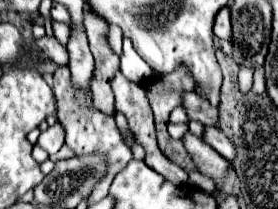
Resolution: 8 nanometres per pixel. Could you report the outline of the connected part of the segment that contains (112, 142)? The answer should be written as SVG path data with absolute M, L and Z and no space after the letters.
M60 66L54 72L52 90L56 96L56 116L64 124L66 130L65 144L74 154L84 156L84 154L92 154L92 152L102 152L108 156L108 162L112 166L122 166L122 168L132 160L132 152L124 144L122 134L120 134L114 118L108 114L102 114L98 108L94 108L92 94L84 94L82 90L74 88L68 66Z

